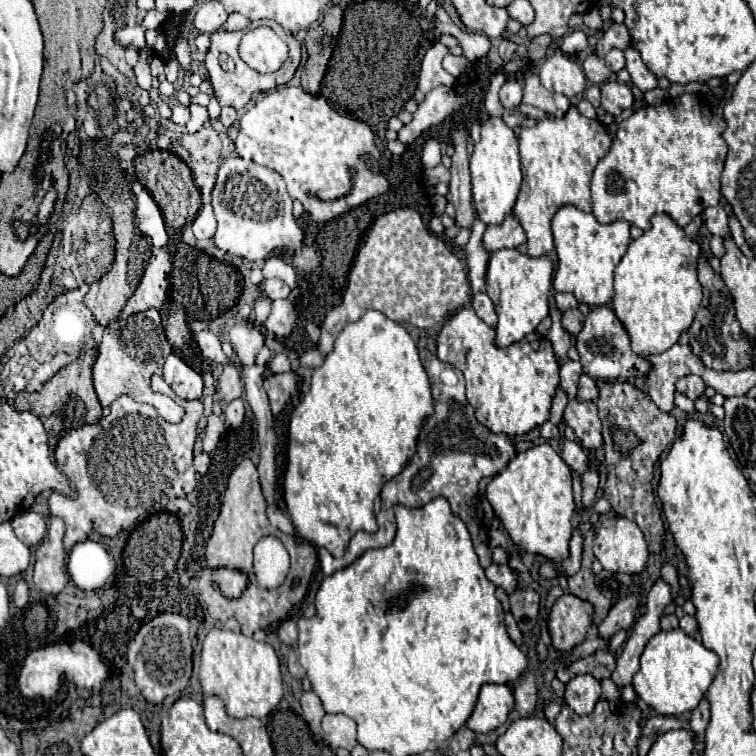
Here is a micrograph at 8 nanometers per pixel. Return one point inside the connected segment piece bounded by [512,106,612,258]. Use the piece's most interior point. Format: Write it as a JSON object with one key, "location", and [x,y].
{"location":[558,155]}

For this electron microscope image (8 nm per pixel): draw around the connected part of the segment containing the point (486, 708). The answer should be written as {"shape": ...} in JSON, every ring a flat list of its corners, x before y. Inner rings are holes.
{"shape":[[484,684,480,688,480,696,474,712,470,714,466,726,472,732,486,734,498,726,502,726,514,706,514,696,510,686,506,684]]}

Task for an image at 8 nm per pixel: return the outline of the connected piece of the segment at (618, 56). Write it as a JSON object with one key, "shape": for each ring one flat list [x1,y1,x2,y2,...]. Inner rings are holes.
{"shape":[[618,48,610,50,604,60,606,60,606,66,608,66,612,72,620,72,620,70,624,68,624,52,618,50]]}

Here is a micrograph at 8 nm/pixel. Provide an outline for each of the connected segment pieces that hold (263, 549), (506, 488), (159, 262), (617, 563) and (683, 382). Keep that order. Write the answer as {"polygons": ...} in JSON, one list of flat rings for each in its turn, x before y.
{"polygons":[[[266,536,254,546,254,572,262,588,280,586,288,574,288,566,288,552,278,538]],[[542,442,534,448,516,454,506,466,506,470,496,474,492,482,486,486,486,498,516,546,520,546,530,554,540,554,558,564,568,556,568,540,572,536,572,516,574,516,572,472,548,442]],[[152,247,152,256,146,264,144,276,119,317,126,319,148,308,160,308,166,300,166,290,169,290,170,270,172,270,172,264,170,264,168,248]],[[606,516,596,532,594,554,604,570,634,576,646,566,648,546,634,520,624,516]],[[686,374,686,376,678,378,678,382,676,382,676,390,686,394,690,400,700,396,704,392,704,388,706,388,704,380,700,376,696,376,696,374]]]}

